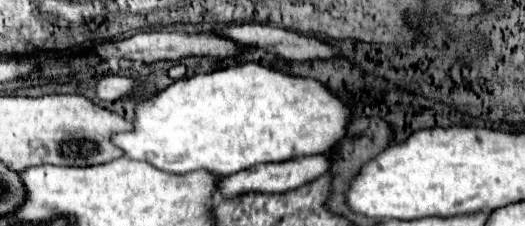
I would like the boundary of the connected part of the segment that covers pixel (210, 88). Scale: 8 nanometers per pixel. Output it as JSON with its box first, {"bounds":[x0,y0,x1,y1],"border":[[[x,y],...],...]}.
{"bounds":[112,63,352,175],"border":[[[244,63],[212,73],[178,79],[154,99],[136,105],[134,131],[112,137],[114,145],[130,159],[148,161],[168,173],[190,173],[208,169],[218,175],[234,175],[258,163],[280,163],[300,155],[316,155],[332,149],[348,135],[352,109],[318,79],[294,77],[260,63]]]}

